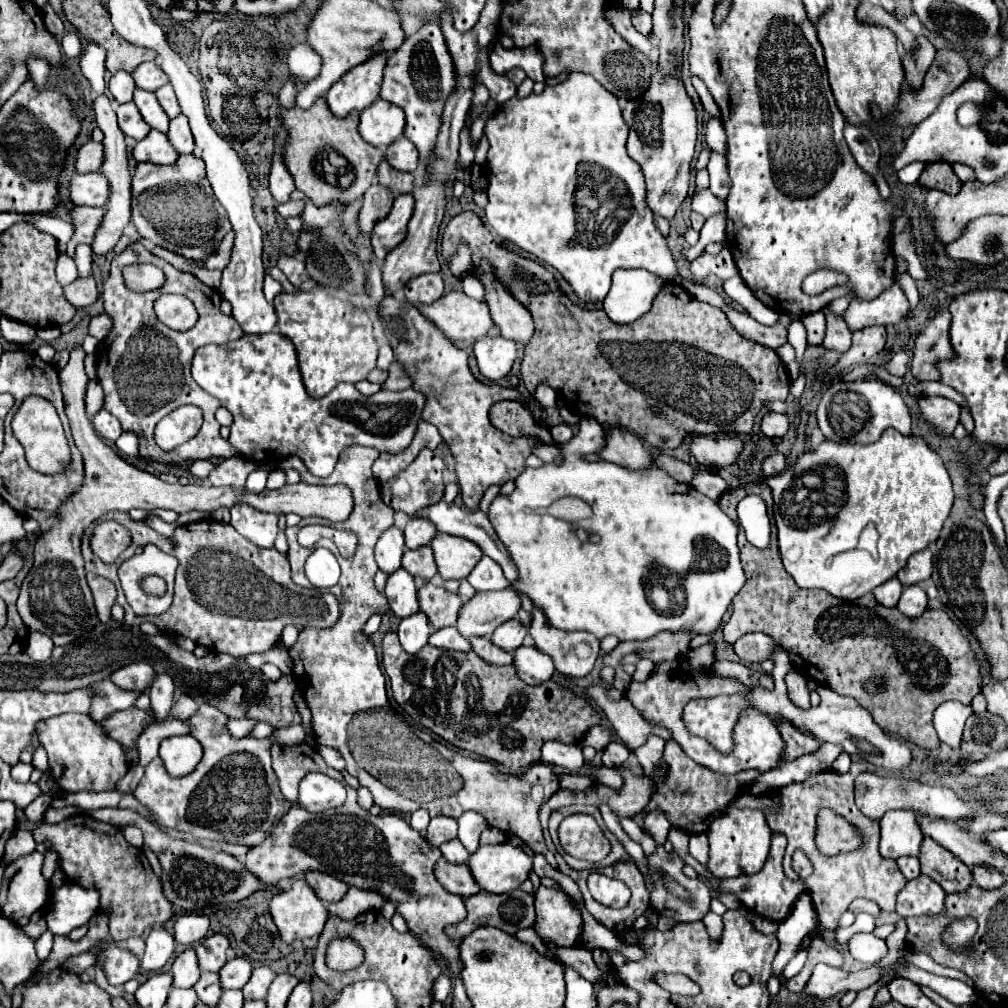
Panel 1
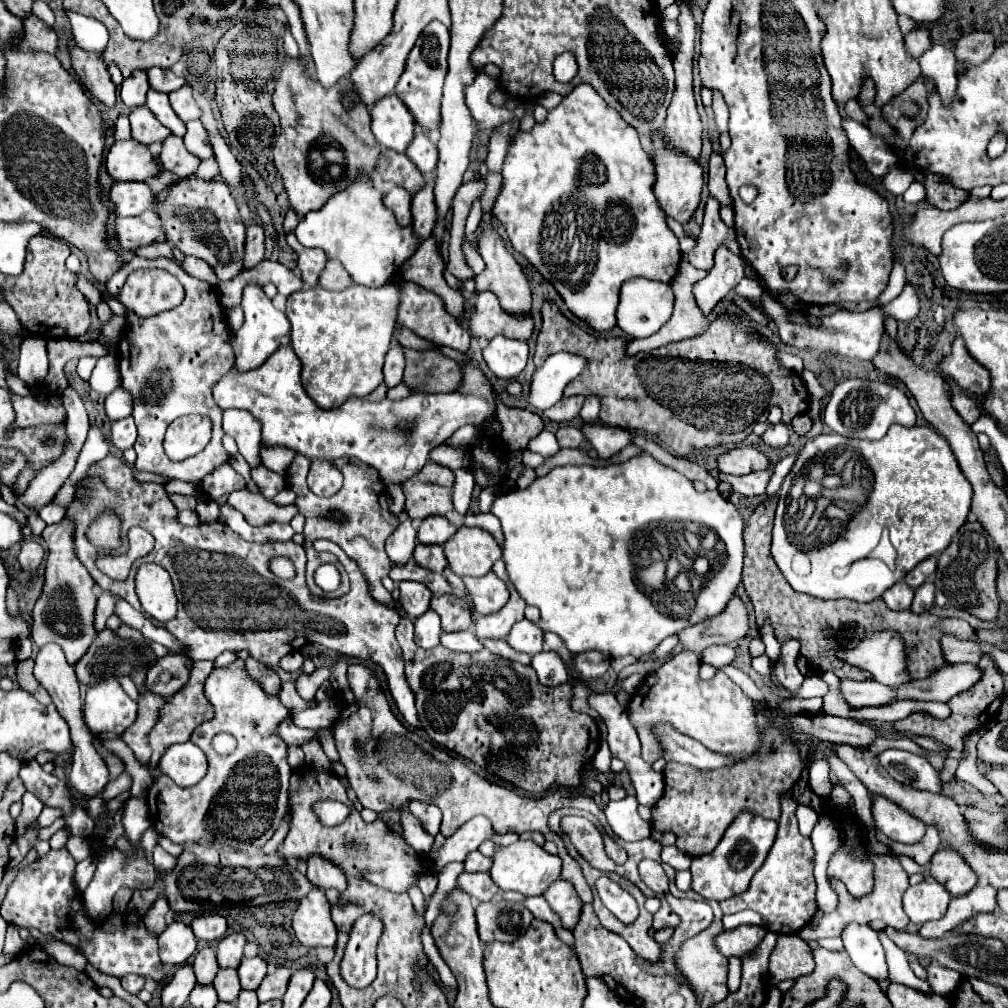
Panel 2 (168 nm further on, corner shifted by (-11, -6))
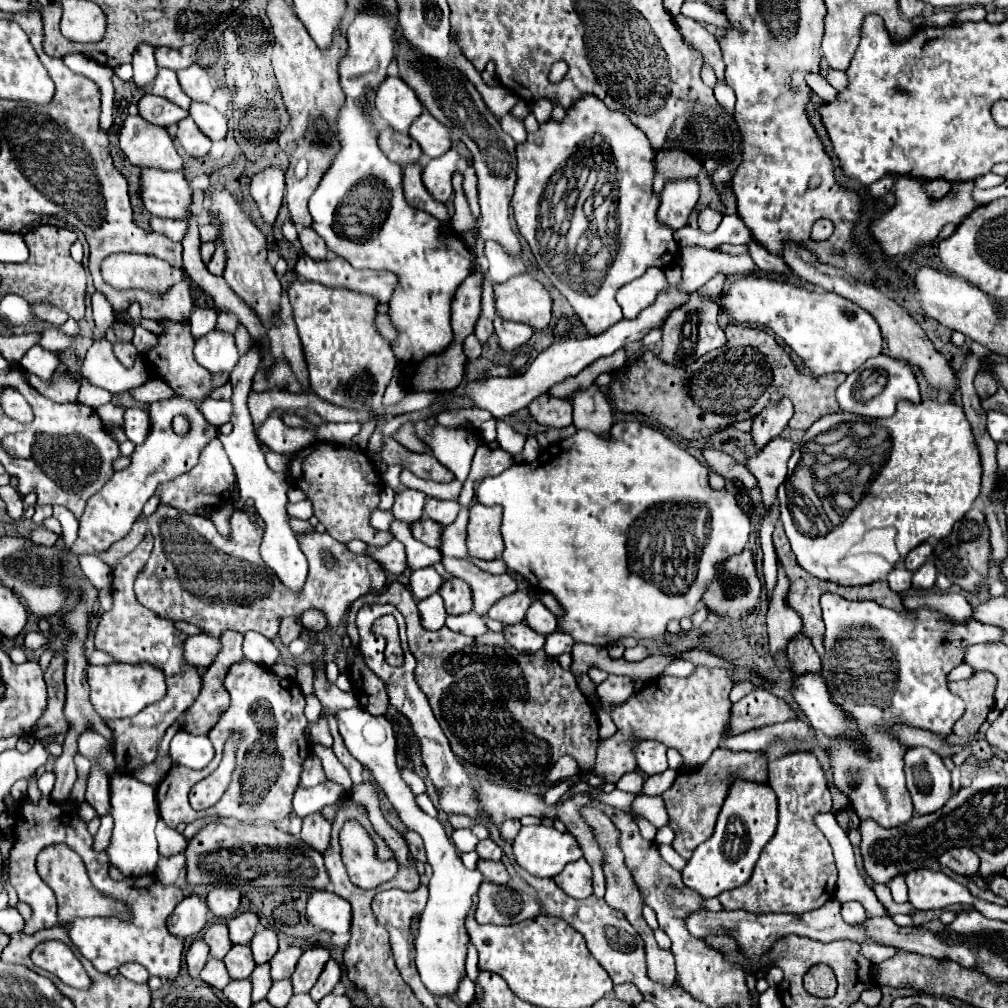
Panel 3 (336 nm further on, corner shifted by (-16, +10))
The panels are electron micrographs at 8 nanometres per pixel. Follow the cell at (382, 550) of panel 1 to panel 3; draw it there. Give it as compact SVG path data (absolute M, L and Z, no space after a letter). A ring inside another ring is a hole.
M410 488L398 490L396 498L394 498L392 514L396 520L402 520L406 524L414 524L416 520L422 518L424 502L426 502L426 494L420 490L410 490Z

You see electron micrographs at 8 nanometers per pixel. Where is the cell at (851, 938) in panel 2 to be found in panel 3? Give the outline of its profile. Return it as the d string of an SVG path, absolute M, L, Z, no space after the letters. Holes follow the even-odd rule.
M846 902L842 904L842 918L848 924L860 924L860 920L866 920L866 912L858 902Z

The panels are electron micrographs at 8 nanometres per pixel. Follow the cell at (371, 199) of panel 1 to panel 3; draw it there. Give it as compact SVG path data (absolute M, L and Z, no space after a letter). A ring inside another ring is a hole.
M408 164L404 168L404 196L406 196L408 204L430 212L432 216L436 216L442 222L450 222L450 214L448 214L446 206L442 202L434 200L430 196L430 192L426 190L426 186L422 182L422 166L420 164Z

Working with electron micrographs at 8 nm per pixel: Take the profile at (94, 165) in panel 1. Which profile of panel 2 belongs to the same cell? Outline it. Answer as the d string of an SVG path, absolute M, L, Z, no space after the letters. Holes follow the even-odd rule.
M135 140L115 142L107 152L105 168L113 180L147 180L159 172L147 146Z

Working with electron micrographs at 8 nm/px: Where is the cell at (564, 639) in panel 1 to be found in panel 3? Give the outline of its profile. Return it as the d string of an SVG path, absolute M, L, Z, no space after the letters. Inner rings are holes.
M650 740L638 742L636 744L636 756L638 756L638 768L648 776L668 770L666 746L660 742L650 742Z

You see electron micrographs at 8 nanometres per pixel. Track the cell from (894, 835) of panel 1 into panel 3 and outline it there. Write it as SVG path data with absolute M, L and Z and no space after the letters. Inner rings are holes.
M824 594L824 596L820 598L820 604L822 604L822 610L824 610L824 626L826 626L826 632L824 632L824 656L822 656L822 670L820 670L820 674L822 674L824 682L826 682L826 688L828 688L828 692L830 692L832 702L834 702L840 710L844 710L844 712L856 722L858 732L860 732L860 738L864 738L866 744L868 744L868 748L864 748L864 746L858 746L858 744L854 742L854 738L846 738L846 736L830 738L830 742L828 742L828 758L830 758L830 770L832 770L834 786L836 786L842 794L846 794L846 798L848 798L852 810L858 814L860 820L874 820L874 822L878 822L882 828L896 828L896 824L908 822L908 820L914 816L914 812L912 812L912 800L910 800L910 792L908 792L908 788L906 788L906 776L904 776L904 754L908 752L908 746L900 744L900 742L892 736L890 726L894 726L894 724L908 724L908 726L912 726L912 728L928 730L928 732L940 736L942 740L946 740L946 738L952 734L952 726L954 726L954 724L962 718L962 714L964 714L964 702L948 690L948 674L950 674L950 670L956 668L958 664L962 664L964 654L966 654L966 650L968 650L972 644L978 644L978 642L996 642L996 640L1000 640L1000 638L1004 636L1004 630L992 628L990 624L980 624L980 622L976 622L976 620L958 622L958 620L952 620L950 616L946 616L946 614L942 614L942 612L938 612L938 610L924 608L924 606L920 606L920 608L916 608L916 610L910 610L910 612L906 612L906 610L900 610L900 612L898 612L898 610L880 606L880 604L872 602L872 600L846 600L846 598L838 596L838 594Z

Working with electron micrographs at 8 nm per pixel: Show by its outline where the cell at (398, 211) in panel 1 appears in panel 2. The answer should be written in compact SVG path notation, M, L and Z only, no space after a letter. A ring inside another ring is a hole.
M433 180L413 196L411 200L411 216L413 216L413 232L423 242L431 236L431 228L435 226L435 202L433 202Z

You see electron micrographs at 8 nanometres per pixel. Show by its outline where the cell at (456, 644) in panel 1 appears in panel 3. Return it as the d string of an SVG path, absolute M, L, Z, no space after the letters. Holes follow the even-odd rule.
M466 612L464 616L448 616L446 626L450 630L466 634L466 636L482 636L484 632L488 632L484 618L476 612Z

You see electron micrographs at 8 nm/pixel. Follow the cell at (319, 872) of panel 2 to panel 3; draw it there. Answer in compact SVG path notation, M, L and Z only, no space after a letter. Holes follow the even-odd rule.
M320 812L304 816L300 838L308 846L316 848L318 852L324 852L324 848L328 848L328 840L330 840L330 822Z

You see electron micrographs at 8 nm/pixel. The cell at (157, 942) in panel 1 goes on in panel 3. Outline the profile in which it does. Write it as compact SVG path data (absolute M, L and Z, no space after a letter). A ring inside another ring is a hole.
M200 896L184 898L168 918L168 930L180 938L190 938L200 934L208 922L208 904Z

